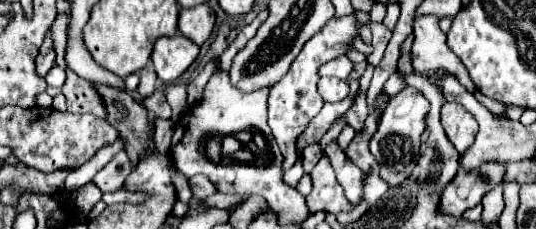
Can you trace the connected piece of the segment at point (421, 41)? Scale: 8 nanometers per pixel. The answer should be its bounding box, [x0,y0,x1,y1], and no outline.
[411,16,477,94]

